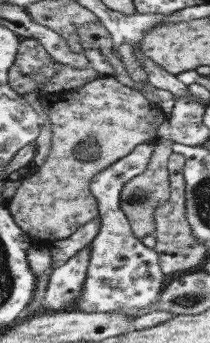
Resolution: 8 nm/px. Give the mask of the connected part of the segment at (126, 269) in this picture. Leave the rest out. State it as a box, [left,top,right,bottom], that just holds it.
[72,142,164,317]

